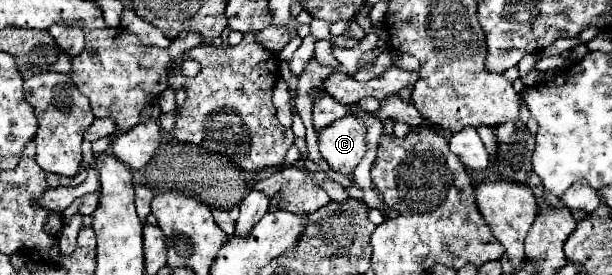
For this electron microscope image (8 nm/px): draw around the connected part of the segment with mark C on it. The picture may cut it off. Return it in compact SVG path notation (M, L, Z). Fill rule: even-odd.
M351 115L319 131L321 155L327 159L327 163L335 173L341 173L351 179L347 191L349 197L355 199L363 199L363 189L355 183L355 169L367 153L365 133L367 127L357 119L351 119Z

